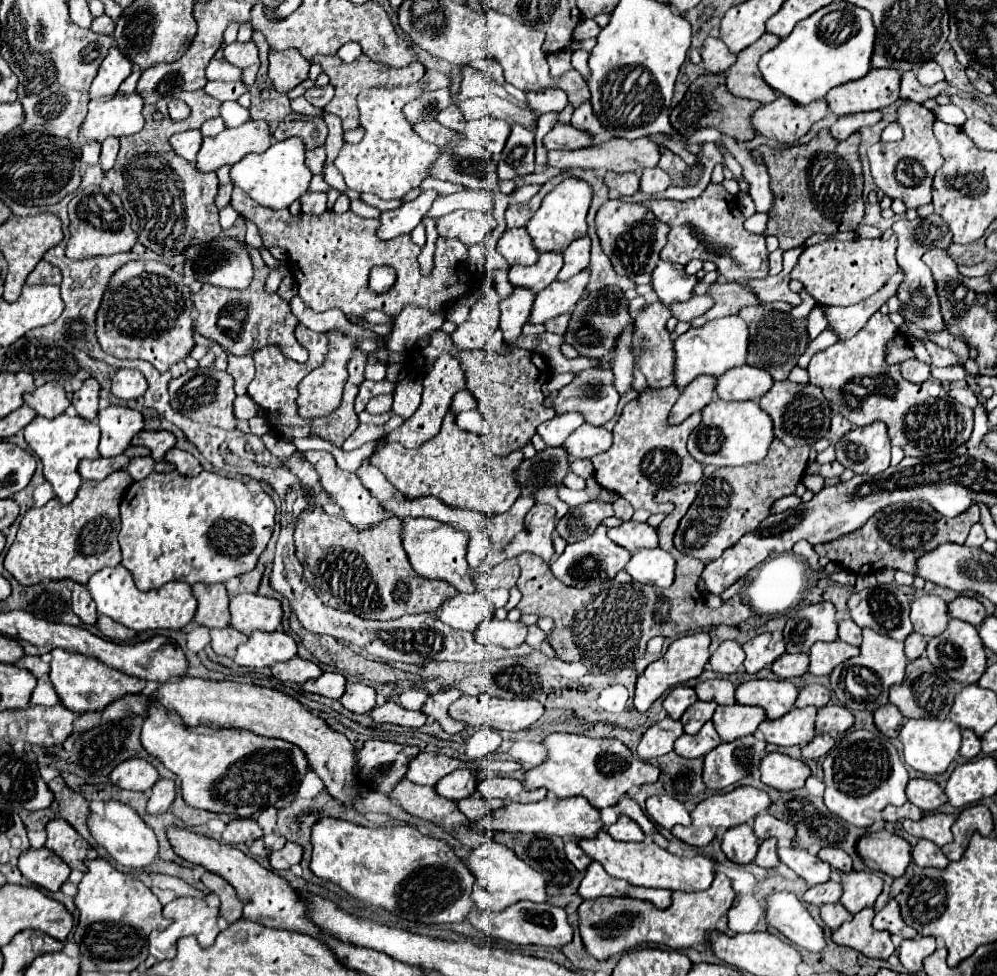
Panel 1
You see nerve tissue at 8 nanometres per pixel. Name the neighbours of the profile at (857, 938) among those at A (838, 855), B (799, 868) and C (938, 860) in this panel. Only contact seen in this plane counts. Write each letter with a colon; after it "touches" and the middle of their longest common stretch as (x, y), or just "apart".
A: apart
B: apart
C: apart

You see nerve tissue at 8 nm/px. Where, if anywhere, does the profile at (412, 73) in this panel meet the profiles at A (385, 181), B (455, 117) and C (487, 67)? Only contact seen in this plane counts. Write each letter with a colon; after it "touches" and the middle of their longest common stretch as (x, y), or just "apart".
A: touches (377, 87)
B: apart
C: apart

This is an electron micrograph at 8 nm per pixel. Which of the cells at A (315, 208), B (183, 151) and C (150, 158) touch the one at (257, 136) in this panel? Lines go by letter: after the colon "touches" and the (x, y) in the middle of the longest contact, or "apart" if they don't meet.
A: apart
B: touches (199, 150)
C: touches (201, 171)

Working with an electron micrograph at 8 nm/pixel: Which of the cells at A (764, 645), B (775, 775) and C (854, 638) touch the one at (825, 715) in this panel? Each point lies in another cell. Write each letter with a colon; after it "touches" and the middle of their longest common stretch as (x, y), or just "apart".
A: apart
B: apart
C: apart

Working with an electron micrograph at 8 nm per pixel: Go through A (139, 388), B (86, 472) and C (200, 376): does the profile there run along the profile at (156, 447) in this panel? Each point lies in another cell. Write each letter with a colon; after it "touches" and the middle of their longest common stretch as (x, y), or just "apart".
A: apart
B: touches (147, 448)
C: apart

